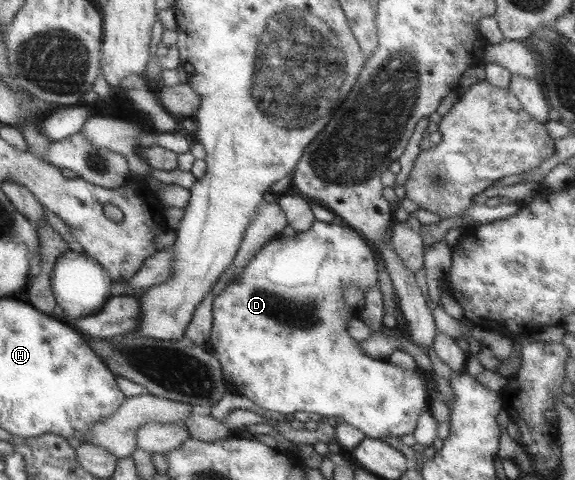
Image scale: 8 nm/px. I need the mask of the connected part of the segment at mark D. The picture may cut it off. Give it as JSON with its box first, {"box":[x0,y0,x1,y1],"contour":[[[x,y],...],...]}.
{"box":[205,220,429,439],"contour":[[[314,220],[308,230],[296,232],[293,237],[283,235],[280,232],[277,236],[266,241],[266,244],[246,263],[242,272],[233,281],[230,281],[220,294],[215,295],[211,302],[212,328],[205,348],[213,352],[213,355],[219,360],[223,378],[226,380],[229,390],[246,396],[264,411],[279,412],[284,415],[302,411],[319,414],[320,417],[329,419],[340,417],[344,423],[363,432],[364,437],[367,438],[382,439],[388,436],[397,438],[413,434],[416,420],[420,413],[427,411],[429,402],[427,388],[424,379],[421,378],[420,371],[418,369],[402,370],[402,368],[390,364],[387,360],[368,356],[347,331],[349,320],[357,318],[359,312],[357,314],[356,311],[348,310],[342,291],[347,284],[353,284],[365,294],[373,284],[377,284],[376,254],[370,243],[353,228],[345,224],[339,225],[320,220]]]}

